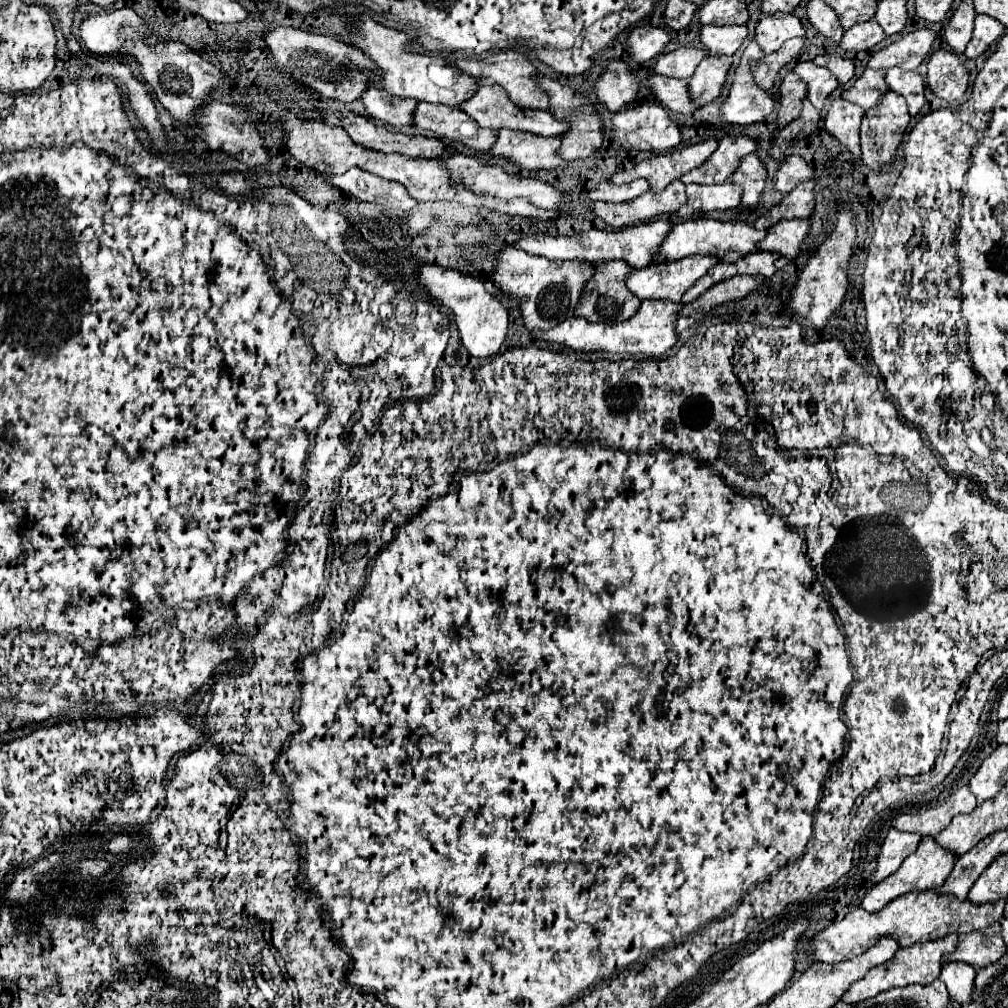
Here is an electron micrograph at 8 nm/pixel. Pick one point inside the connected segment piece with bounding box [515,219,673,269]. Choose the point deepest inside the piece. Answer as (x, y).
(637, 245)

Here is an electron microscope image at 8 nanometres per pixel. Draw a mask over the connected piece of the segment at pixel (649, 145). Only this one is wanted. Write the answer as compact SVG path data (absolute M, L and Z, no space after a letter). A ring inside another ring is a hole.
M641 103L637 107L629 107L625 111L615 113L613 125L615 125L613 133L615 133L617 141L621 143L623 149L627 149L631 153L635 153L635 151L657 151L657 153L661 153L661 151L675 149L683 143L679 125L669 119L667 111L661 105L655 105L655 103Z

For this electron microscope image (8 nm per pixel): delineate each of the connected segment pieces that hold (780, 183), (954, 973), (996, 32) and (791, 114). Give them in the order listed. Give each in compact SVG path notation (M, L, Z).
M791 155L791 157L787 157L783 163L781 163L781 167L779 167L779 171L777 171L777 177L775 177L775 189L777 191L781 191L781 193L789 193L789 191L793 191L801 181L809 181L809 179L813 179L815 177L815 173L813 173L813 169L803 161L803 157L799 157L799 155Z
M945 963L941 967L941 975L939 979L945 983L949 997L957 1003L965 1003L969 1001L971 993L973 993L973 977L975 977L975 969L971 965L965 963Z
M977 15L975 31L965 49L965 57L975 59L975 57L983 55L1003 35L1003 31L1005 31L1005 25L1001 25L997 19L989 17L989 15Z
M789 73L781 83L781 101L779 101L779 119L777 119L779 129L789 125L801 113L803 99L807 97L805 87L807 85L803 83L801 77L797 77L797 73Z

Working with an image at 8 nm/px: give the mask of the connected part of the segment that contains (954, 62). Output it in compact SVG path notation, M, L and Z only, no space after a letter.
M947 49L935 51L927 63L927 69L927 83L937 97L949 103L957 103L965 97L969 87L969 69L955 53Z

